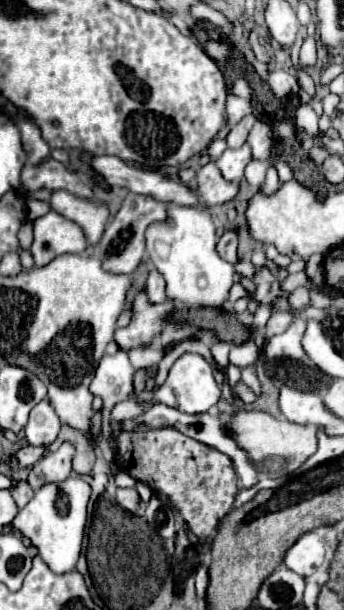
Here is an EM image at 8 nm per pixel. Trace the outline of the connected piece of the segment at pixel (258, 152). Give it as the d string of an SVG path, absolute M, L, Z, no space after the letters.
M257 121L254 123L250 135L248 135L248 143L252 147L252 157L260 159L260 161L266 161L270 157L270 149L274 145L272 129L267 123Z

